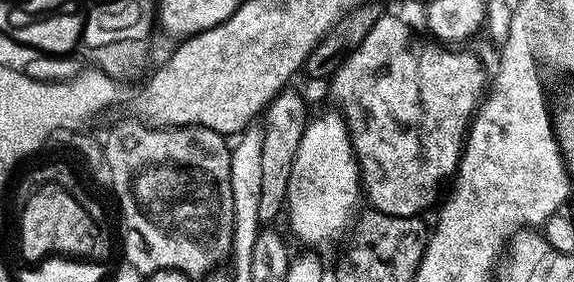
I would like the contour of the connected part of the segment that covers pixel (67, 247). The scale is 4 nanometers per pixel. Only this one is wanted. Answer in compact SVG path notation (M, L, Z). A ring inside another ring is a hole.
M46 186L38 188L31 197L23 200L24 212L20 215L20 251L28 261L41 261L49 257L88 257L96 243L98 224L78 205L78 201L66 189Z

